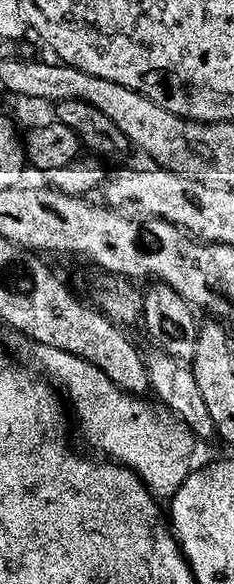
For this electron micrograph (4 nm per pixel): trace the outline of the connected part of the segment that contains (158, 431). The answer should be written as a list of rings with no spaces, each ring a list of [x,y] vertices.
[[[38,347],[36,353],[43,369],[51,375],[49,378],[62,382],[62,387],[78,414],[83,437],[96,450],[103,451],[107,460],[130,468],[146,484],[155,499],[169,500],[192,470],[189,459],[196,438],[189,428],[170,411],[157,411],[156,408],[141,403],[141,398],[127,394],[87,360],[51,347]]]

